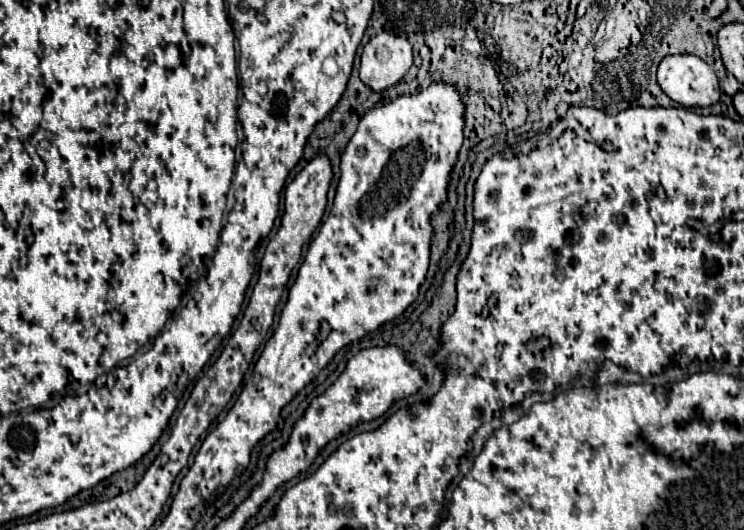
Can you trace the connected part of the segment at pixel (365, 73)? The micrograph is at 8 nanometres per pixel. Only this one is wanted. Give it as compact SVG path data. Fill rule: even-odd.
M383 31L363 47L359 77L372 91L382 92L395 85L409 71L411 63L413 53L409 41Z

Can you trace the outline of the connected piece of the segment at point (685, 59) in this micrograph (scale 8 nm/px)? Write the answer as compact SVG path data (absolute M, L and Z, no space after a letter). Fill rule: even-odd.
M669 55L657 71L661 89L683 107L709 107L719 101L715 71L695 55Z

